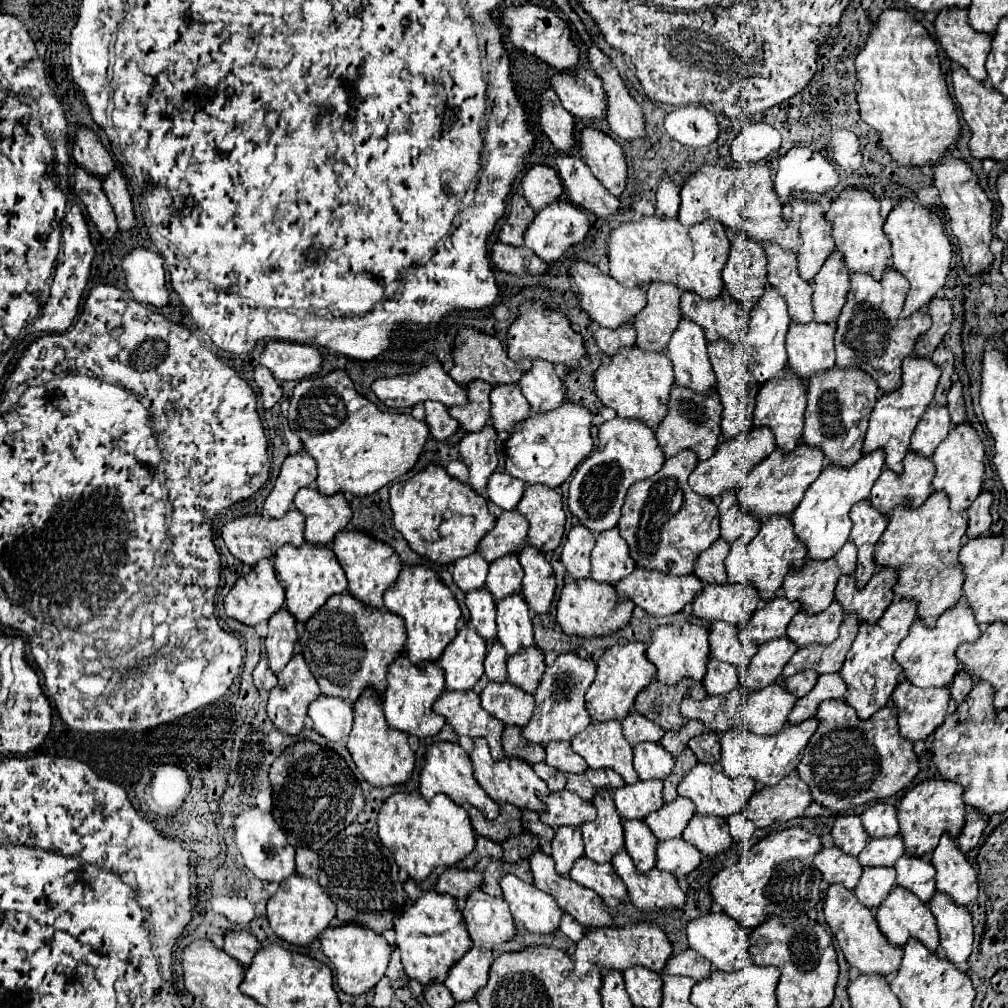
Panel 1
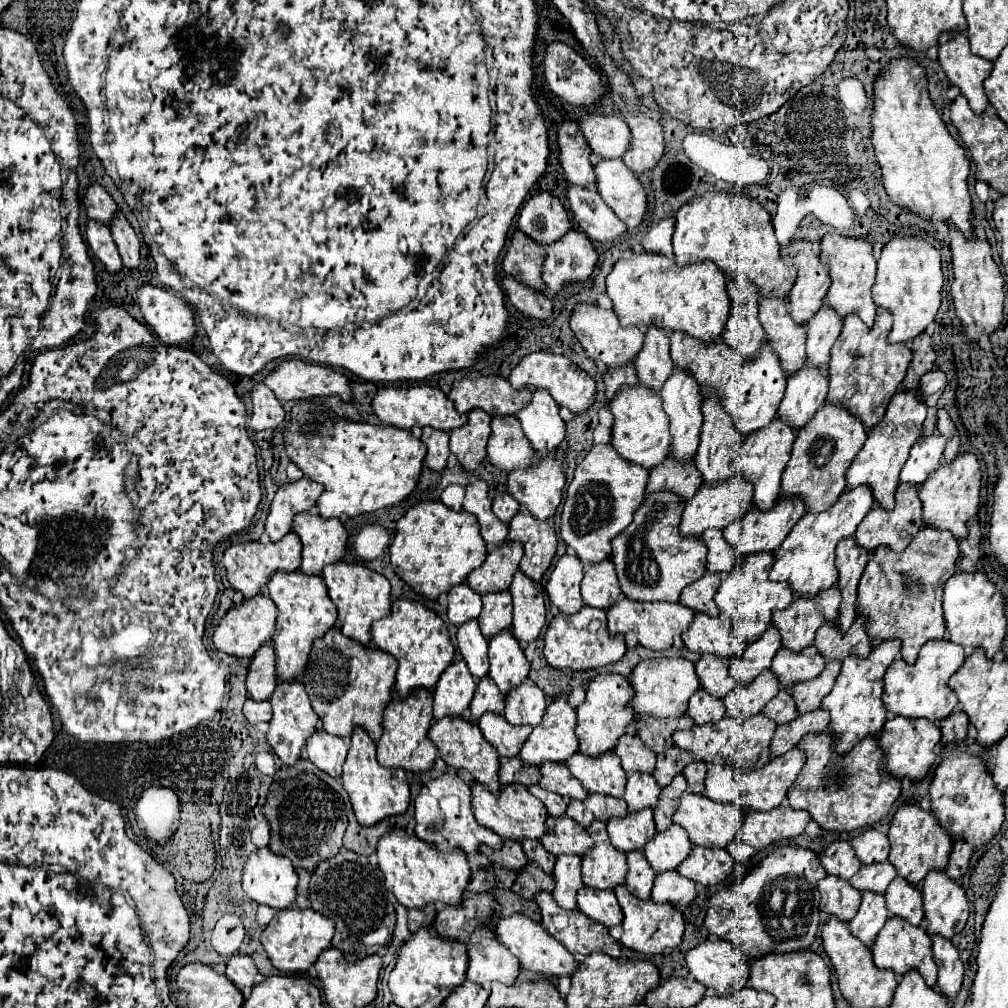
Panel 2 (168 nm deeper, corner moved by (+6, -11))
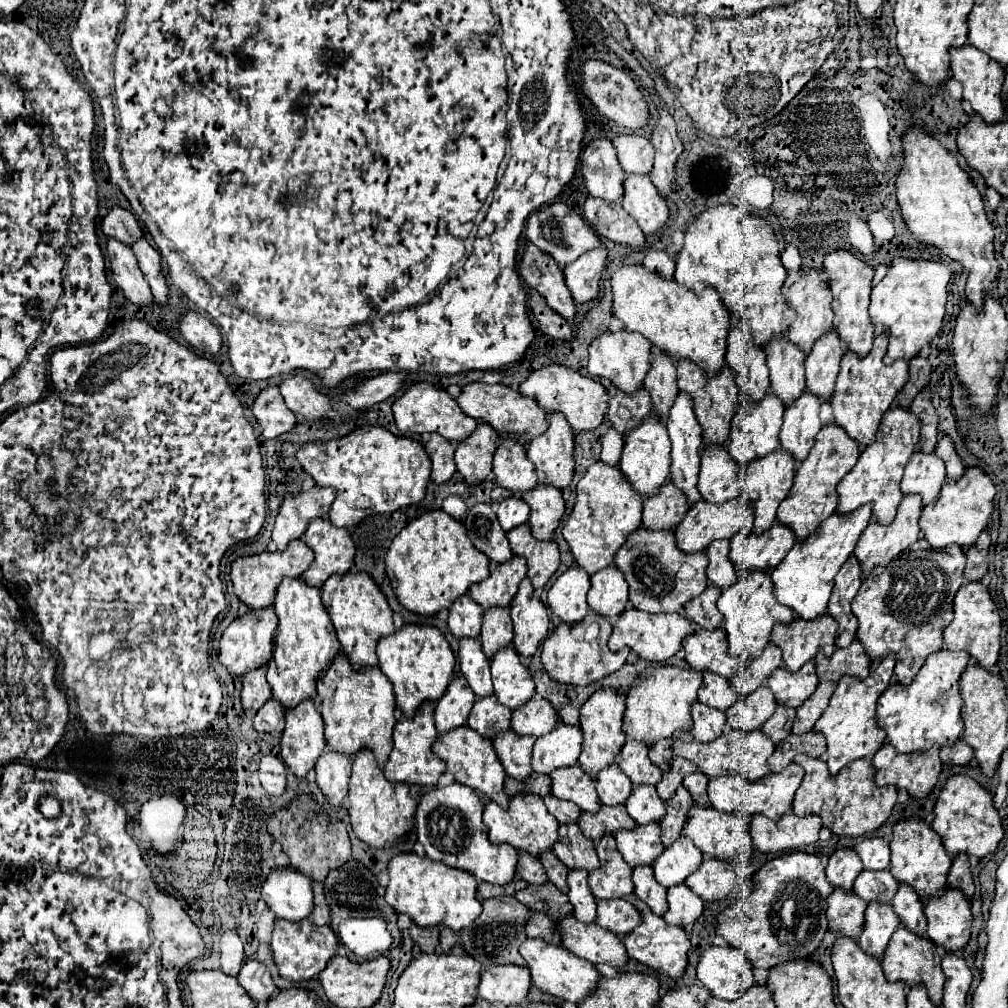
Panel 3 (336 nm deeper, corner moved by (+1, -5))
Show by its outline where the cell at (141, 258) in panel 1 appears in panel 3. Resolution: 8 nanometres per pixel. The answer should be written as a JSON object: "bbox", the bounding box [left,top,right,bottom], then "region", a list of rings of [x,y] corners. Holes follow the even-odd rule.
{"bbox":[181,313,223,355],"region":[[[187,313],[181,321],[181,333],[195,349],[199,349],[207,355],[219,355],[221,353],[221,345],[223,345],[221,333],[203,315]]]}

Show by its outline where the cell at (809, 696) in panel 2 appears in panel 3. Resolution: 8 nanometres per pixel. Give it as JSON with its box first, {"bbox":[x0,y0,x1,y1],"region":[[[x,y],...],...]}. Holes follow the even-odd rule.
{"bbox":[793,683,835,735],"region":[[[819,683],[815,693],[797,709],[797,717],[795,717],[795,723],[793,723],[795,735],[809,733],[813,729],[815,721],[825,711],[825,705],[829,705],[829,697],[831,697],[833,689],[835,689],[833,683]]]}

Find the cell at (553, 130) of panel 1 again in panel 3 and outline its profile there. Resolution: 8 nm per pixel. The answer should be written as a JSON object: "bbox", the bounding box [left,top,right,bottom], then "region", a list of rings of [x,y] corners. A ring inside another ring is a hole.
{"bbox":[581,139,625,201],"region":[[[595,139],[581,153],[581,171],[591,197],[605,201],[621,201],[625,171],[617,161],[617,151],[611,141]]]}

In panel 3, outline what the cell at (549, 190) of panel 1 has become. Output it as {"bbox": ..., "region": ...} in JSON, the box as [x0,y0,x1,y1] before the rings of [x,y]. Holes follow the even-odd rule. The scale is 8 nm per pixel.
{"bbox":[525,203,601,269],"region":[[[553,203],[553,205],[543,205],[539,211],[531,213],[529,221],[527,221],[527,229],[525,229],[527,239],[537,245],[543,253],[547,253],[549,257],[553,257],[559,265],[559,269],[563,269],[565,265],[569,265],[571,261],[575,261],[581,253],[595,249],[601,245],[599,235],[587,225],[587,221],[575,213],[569,205],[565,203]]]}

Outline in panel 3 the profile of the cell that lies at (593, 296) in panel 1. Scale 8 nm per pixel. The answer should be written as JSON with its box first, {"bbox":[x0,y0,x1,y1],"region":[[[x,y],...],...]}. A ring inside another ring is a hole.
{"bbox":[587,331,651,393],"region":[[[607,331],[601,337],[597,337],[589,347],[589,363],[587,363],[589,375],[609,379],[623,393],[637,391],[643,385],[643,379],[649,369],[651,369],[651,343],[639,333]]]}

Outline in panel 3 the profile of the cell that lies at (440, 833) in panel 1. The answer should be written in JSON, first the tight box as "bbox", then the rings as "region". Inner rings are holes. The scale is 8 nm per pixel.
{"bbox":[385,853,481,931],"region":[[[403,853],[389,863],[389,885],[385,901],[397,913],[407,915],[419,927],[449,927],[461,931],[481,915],[481,901],[477,899],[477,879],[465,871],[451,869],[445,863],[435,863],[429,857]]]}

